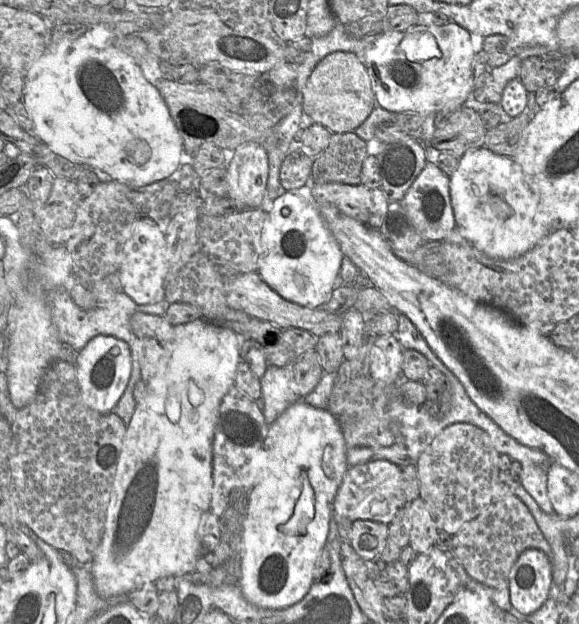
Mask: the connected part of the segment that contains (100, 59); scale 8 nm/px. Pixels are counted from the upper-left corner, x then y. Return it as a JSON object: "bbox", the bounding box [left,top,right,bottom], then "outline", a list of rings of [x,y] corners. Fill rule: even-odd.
{"bbox":[23,38,183,187],"outline":[[[57,38],[50,43],[47,51],[32,65],[27,72],[24,86],[23,102],[30,111],[34,121],[34,134],[52,151],[62,157],[86,166],[90,169],[100,169],[109,174],[113,181],[125,183],[130,187],[144,187],[154,182],[165,180],[178,169],[180,155],[183,149],[183,139],[173,121],[169,108],[156,86],[144,76],[141,67],[131,55],[115,46],[97,49],[78,39]]]}

